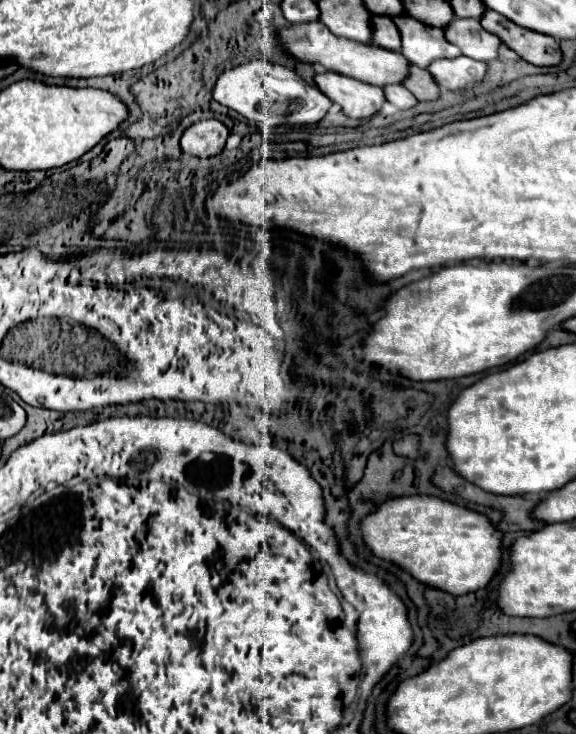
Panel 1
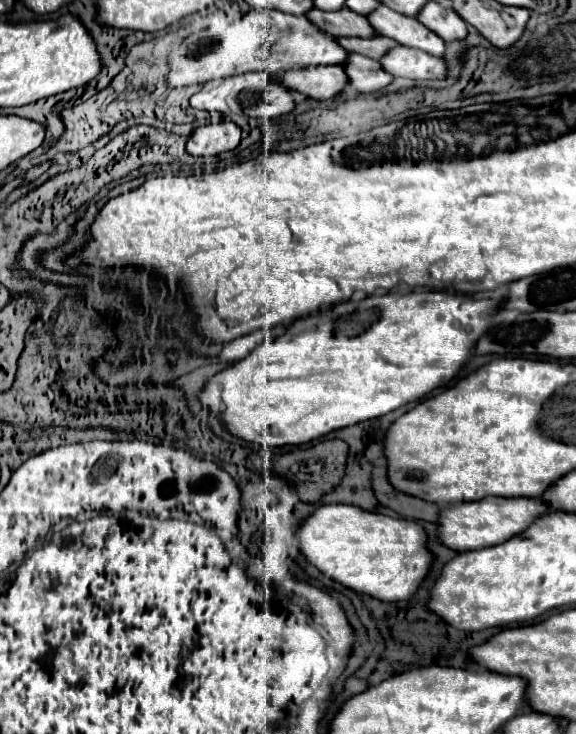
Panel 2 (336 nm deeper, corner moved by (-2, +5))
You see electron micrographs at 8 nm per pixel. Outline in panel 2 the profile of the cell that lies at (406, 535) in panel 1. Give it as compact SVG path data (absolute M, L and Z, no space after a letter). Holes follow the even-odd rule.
M333 503L333 505L319 505L313 515L305 519L305 523L295 531L295 541L299 549L305 553L305 557L325 575L329 575L333 581L339 581L341 585L355 589L357 593L367 593L371 597L377 597L381 601L405 601L413 597L421 583L429 575L429 567L435 561L435 555L427 549L427 531L417 523L401 517L389 517L383 513L367 511L355 505L345 503Z

